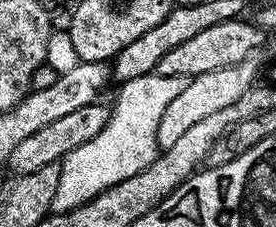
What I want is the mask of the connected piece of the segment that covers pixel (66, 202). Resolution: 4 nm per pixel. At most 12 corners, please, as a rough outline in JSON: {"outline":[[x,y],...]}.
{"outline":[[184,76],[124,81],[107,126],[60,161],[53,211],[159,155],[163,110]]}

